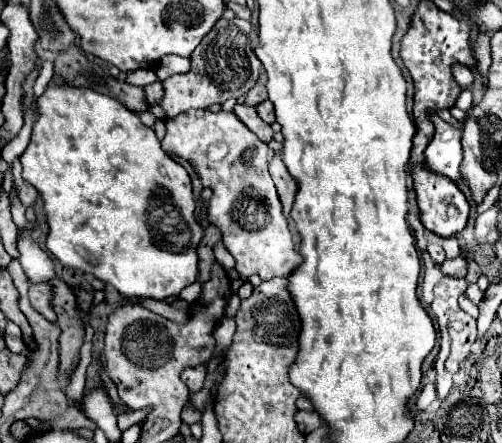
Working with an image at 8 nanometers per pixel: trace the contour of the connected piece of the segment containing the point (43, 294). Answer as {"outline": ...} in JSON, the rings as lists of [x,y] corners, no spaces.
{"outline":[[[37,283],[29,287],[29,299],[31,305],[45,315],[49,321],[57,321],[57,313],[51,307],[51,299],[53,299],[53,285],[51,283]]]}

